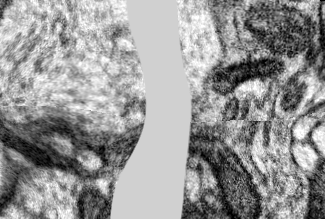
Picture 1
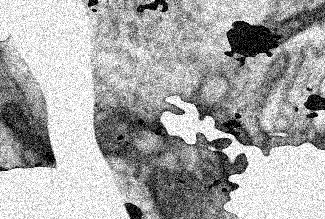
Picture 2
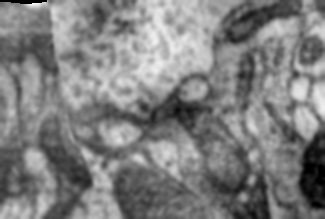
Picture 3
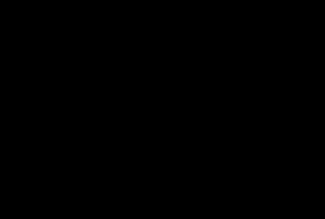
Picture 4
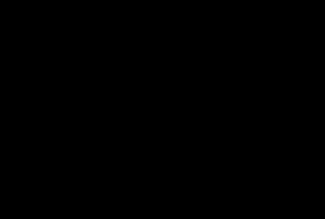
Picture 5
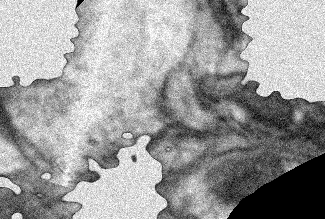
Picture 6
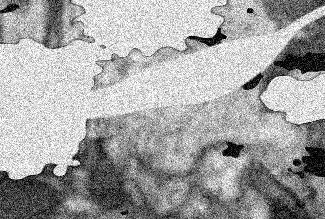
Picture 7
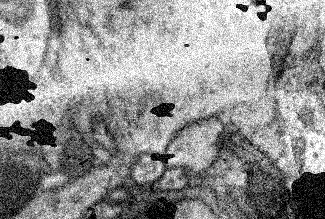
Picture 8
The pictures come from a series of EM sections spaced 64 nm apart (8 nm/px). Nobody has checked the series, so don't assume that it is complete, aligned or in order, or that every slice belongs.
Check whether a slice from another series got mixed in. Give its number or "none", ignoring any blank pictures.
none

